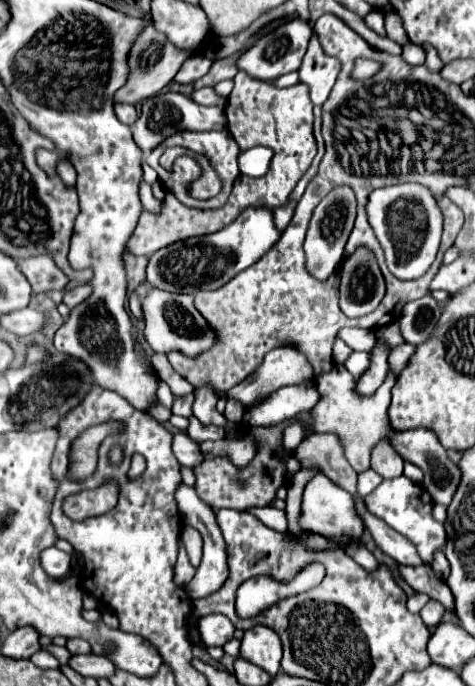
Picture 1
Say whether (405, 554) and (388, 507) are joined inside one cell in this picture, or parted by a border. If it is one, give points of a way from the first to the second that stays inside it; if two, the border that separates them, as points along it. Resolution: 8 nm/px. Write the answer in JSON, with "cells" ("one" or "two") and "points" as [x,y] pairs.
{"cells":"two","points":[[363,498],[367,511],[371,515],[382,519],[391,529],[404,535],[408,540],[412,541],[412,544],[415,544],[423,564]]}

